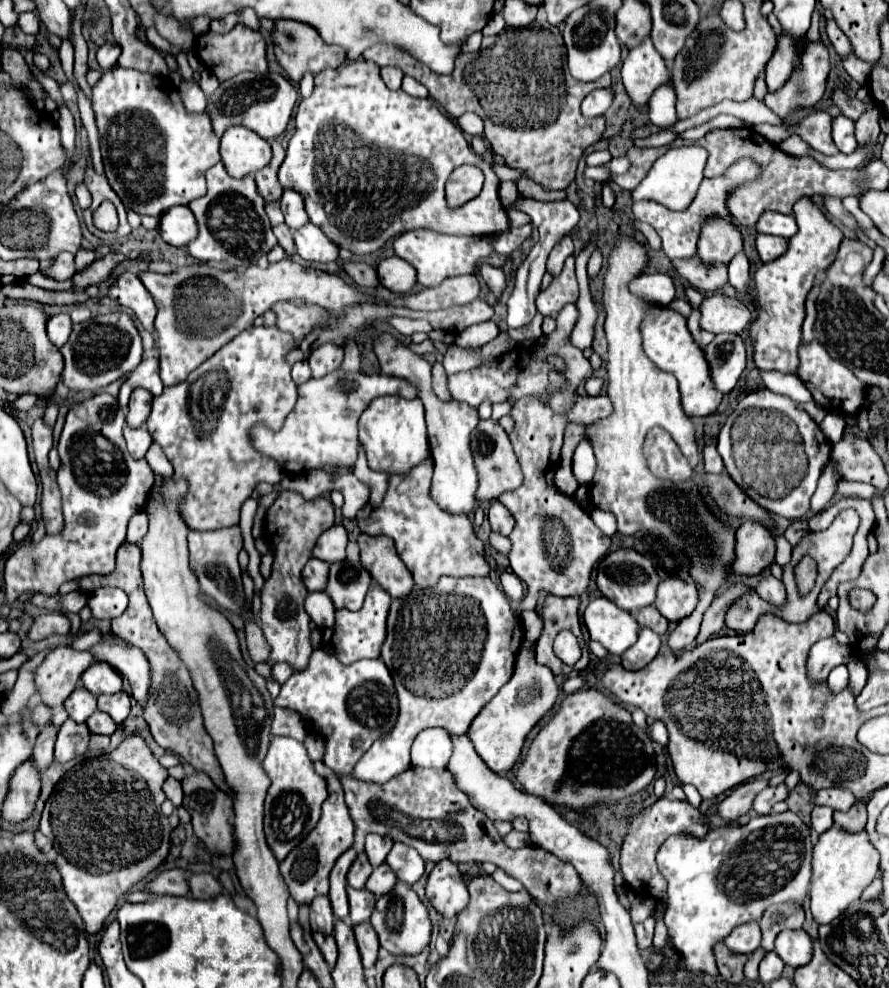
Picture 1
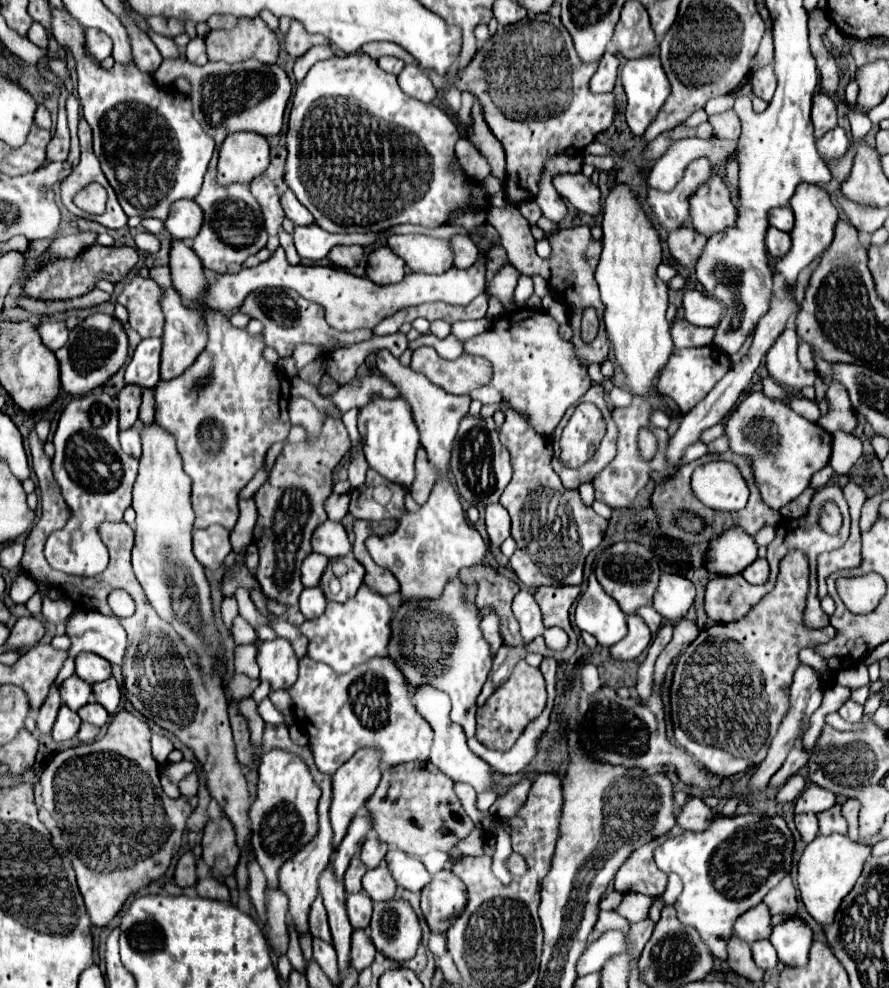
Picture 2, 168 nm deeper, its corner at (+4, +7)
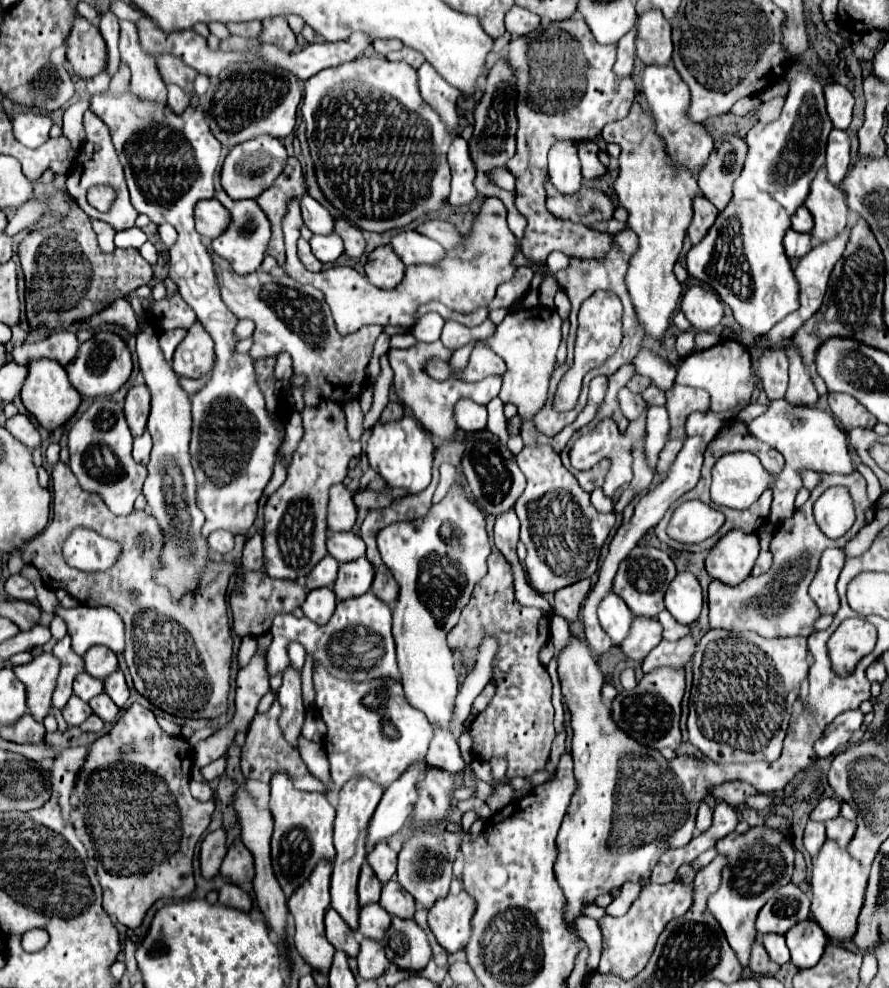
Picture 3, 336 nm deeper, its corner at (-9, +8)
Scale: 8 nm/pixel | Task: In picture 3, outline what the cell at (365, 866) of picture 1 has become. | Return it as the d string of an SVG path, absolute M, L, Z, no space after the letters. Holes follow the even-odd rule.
M365 861L361 867L361 875L359 875L359 903L369 905L369 903L377 903L381 895L381 883L375 877L371 865Z

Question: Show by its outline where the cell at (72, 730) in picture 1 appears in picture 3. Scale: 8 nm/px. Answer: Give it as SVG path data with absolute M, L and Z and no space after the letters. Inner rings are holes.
M73 695L73 697L69 699L65 711L63 711L63 719L67 721L69 727L79 727L91 713L93 713L91 707L89 707L85 701L81 701L81 699L77 699L77 697Z

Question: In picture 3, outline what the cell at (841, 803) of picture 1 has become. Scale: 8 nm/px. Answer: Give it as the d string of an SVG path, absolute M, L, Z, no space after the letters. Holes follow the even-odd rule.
M833 797L821 799L821 801L817 803L817 807L811 811L811 819L825 823L825 821L837 817L837 815L839 815L839 809L841 809L841 803L839 803L837 799L833 799Z

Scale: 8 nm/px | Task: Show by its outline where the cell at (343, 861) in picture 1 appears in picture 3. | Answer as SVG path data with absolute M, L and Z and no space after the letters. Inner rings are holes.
M427 763L409 767L409 771L405 771L391 787L385 789L383 799L377 805L367 829L367 849L371 849L379 841L385 841L405 825L417 801L415 783L425 775L427 767Z

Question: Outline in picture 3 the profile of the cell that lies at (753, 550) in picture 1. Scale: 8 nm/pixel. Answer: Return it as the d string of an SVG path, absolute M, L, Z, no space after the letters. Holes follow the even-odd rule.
M729 531L717 541L705 559L705 569L713 579L727 585L739 585L751 575L759 555L759 537L755 533Z

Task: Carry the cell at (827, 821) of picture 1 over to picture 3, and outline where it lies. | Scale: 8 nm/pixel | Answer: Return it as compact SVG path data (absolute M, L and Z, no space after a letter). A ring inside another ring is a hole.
M809 821L805 827L805 837L803 837L805 849L809 851L811 857L815 857L821 849L821 845L825 843L825 825L817 823L817 821Z

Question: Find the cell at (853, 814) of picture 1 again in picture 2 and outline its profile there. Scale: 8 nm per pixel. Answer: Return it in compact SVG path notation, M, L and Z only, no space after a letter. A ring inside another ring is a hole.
M834 804L830 810L824 810L818 814L818 828L820 828L820 834L824 834L824 836L832 834L832 832L846 834L846 820L840 814L838 804Z

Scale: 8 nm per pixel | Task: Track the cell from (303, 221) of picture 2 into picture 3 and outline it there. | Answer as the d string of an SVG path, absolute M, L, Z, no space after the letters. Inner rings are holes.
M307 193L301 197L301 213L305 225L317 235L333 233L333 215Z

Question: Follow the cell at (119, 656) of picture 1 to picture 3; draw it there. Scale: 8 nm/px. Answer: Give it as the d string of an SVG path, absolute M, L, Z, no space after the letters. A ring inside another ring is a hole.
M57 605L55 615L65 619L77 655L85 655L91 645L105 645L113 653L125 651L125 623L113 609L87 605L65 609Z

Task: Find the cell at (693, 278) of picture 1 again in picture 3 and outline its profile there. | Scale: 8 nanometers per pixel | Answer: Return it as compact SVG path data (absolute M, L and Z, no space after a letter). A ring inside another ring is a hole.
M697 197L693 201L693 221L687 229L687 235L693 245L697 245L707 235L709 227L715 223L717 215L719 215L719 211L705 197Z

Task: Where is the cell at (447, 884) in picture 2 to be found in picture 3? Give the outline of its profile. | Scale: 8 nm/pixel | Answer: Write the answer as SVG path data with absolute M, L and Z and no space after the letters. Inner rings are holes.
M465 891L457 895L449 893L429 909L429 927L445 951L453 953L465 947L471 935L473 911L473 897Z

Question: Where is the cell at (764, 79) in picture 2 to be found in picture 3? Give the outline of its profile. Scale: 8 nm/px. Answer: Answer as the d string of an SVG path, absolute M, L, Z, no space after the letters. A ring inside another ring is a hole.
M779 95L779 97L773 97L771 101L765 101L761 111L759 111L759 121L761 123L769 123L773 119L777 119L781 115L781 109L783 109L783 103L785 99Z

